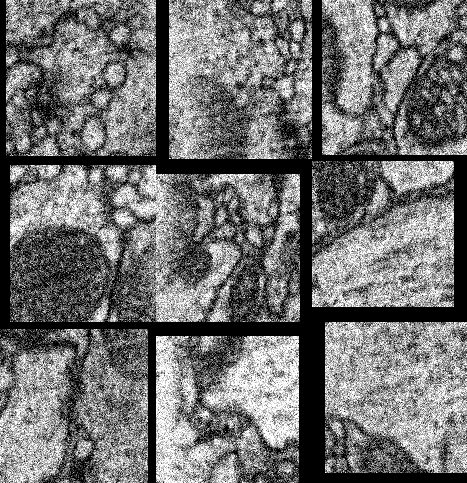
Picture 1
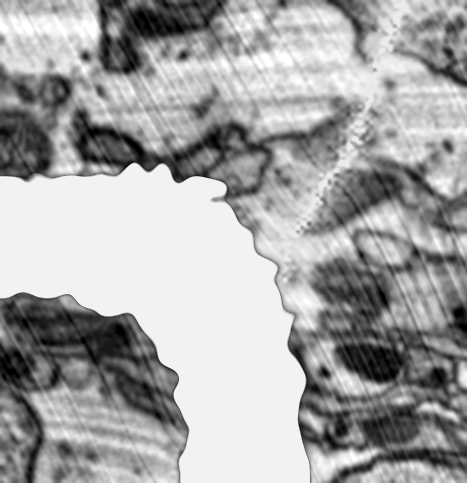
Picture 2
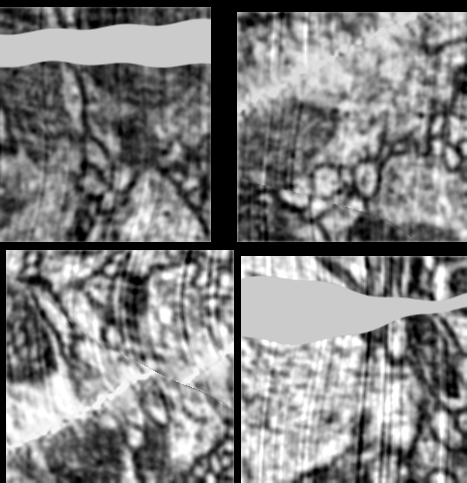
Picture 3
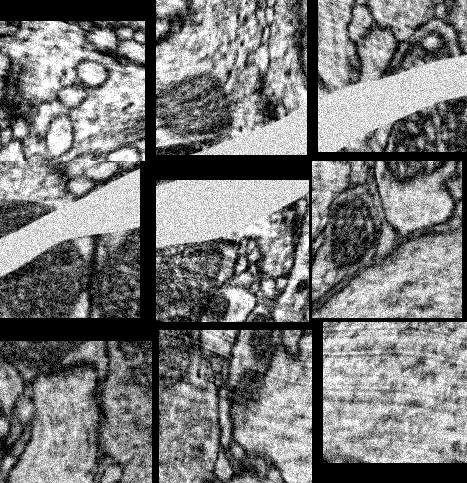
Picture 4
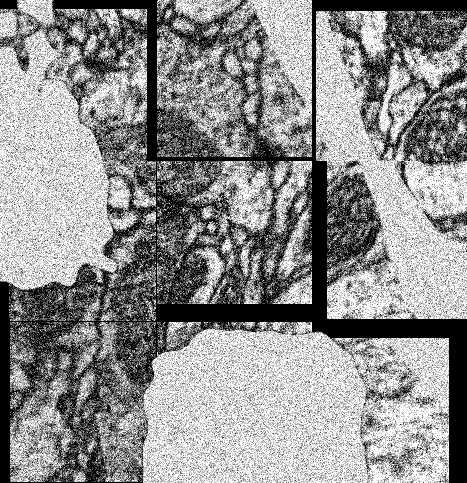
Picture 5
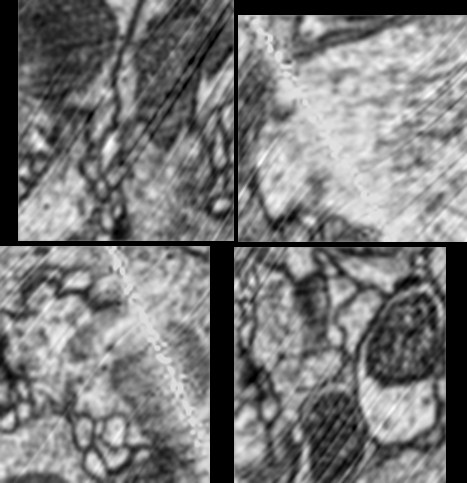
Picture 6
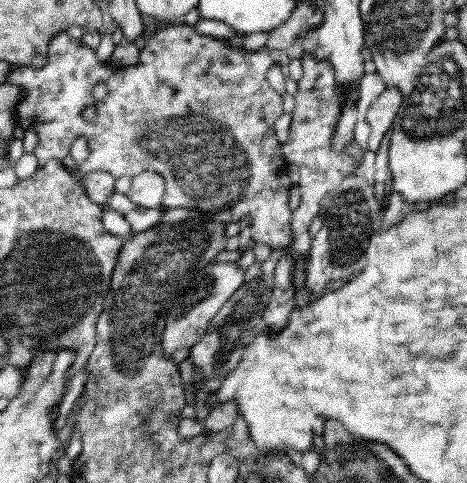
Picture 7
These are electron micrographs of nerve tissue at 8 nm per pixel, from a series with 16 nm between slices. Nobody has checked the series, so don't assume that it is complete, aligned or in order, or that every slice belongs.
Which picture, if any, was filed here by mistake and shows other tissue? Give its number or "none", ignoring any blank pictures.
2

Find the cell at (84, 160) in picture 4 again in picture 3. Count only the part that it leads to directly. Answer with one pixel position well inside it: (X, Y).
(365, 176)

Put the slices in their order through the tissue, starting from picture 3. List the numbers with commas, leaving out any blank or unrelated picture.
3, 6, 5, 7, 1, 4

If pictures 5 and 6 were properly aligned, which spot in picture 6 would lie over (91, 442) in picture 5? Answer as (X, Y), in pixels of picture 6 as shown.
(117, 208)

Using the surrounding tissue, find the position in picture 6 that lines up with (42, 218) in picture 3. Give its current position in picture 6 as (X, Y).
(158, 202)

